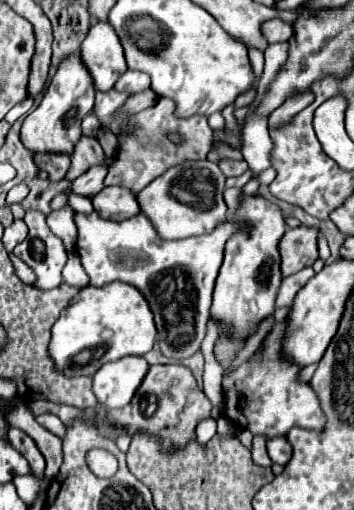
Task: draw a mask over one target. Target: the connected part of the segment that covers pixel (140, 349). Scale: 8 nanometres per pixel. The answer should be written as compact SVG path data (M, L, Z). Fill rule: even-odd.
M112 282L106 286L84 286L76 300L78 302L62 310L52 326L50 340L50 356L56 368L66 376L92 376L106 362L124 356L144 356L152 350L156 340L154 314L146 298L132 284Z

